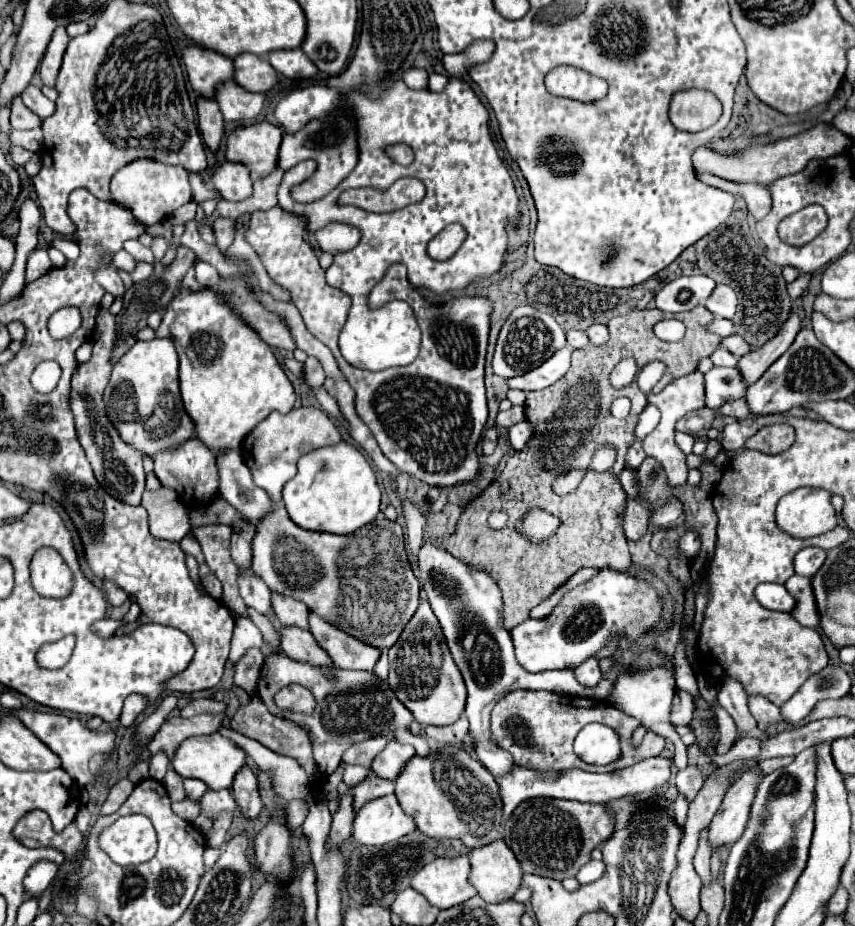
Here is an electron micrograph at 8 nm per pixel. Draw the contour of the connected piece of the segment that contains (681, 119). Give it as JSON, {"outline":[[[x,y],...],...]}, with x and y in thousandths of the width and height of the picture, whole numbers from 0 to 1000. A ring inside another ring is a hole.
{"outline":[[[807,96],[786,102],[781,123],[793,140],[816,143],[842,127],[844,112],[833,99]]]}

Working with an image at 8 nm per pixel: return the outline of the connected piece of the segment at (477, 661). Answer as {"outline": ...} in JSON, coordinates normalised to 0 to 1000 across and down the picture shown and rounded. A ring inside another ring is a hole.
{"outline":[[[494,585],[489,596],[489,626],[494,637],[501,641],[501,650],[517,676],[522,695],[536,724],[543,730],[547,754],[545,754],[545,775],[550,780],[550,790],[554,797],[554,810],[559,821],[578,836],[594,834],[601,827],[596,812],[573,803],[573,769],[578,760],[601,745],[641,745],[662,752],[685,752],[692,756],[709,758],[718,743],[716,734],[704,732],[697,741],[685,743],[671,732],[669,724],[636,724],[629,728],[615,726],[601,711],[601,698],[596,683],[587,676],[587,637],[578,624],[536,603],[524,594],[508,590],[505,585]]]}

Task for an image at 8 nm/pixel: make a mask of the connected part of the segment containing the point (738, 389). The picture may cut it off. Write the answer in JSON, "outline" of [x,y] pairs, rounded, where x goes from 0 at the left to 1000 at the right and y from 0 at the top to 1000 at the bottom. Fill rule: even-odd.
{"outline":[[[835,395],[833,400],[826,402],[826,438],[828,441],[842,441],[847,434],[863,432],[873,428],[873,413],[863,400],[858,397],[847,397],[847,395]]]}

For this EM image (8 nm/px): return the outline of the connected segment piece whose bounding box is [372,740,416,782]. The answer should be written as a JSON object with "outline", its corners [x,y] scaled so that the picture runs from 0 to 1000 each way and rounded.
{"outline":[[[456,799],[451,803],[451,808],[437,819],[435,832],[437,832],[440,838],[461,844],[465,840],[465,836],[470,834],[473,825],[480,819],[484,819],[484,814],[487,812],[484,812],[482,806],[473,806],[473,803],[465,803],[463,799]]]}

